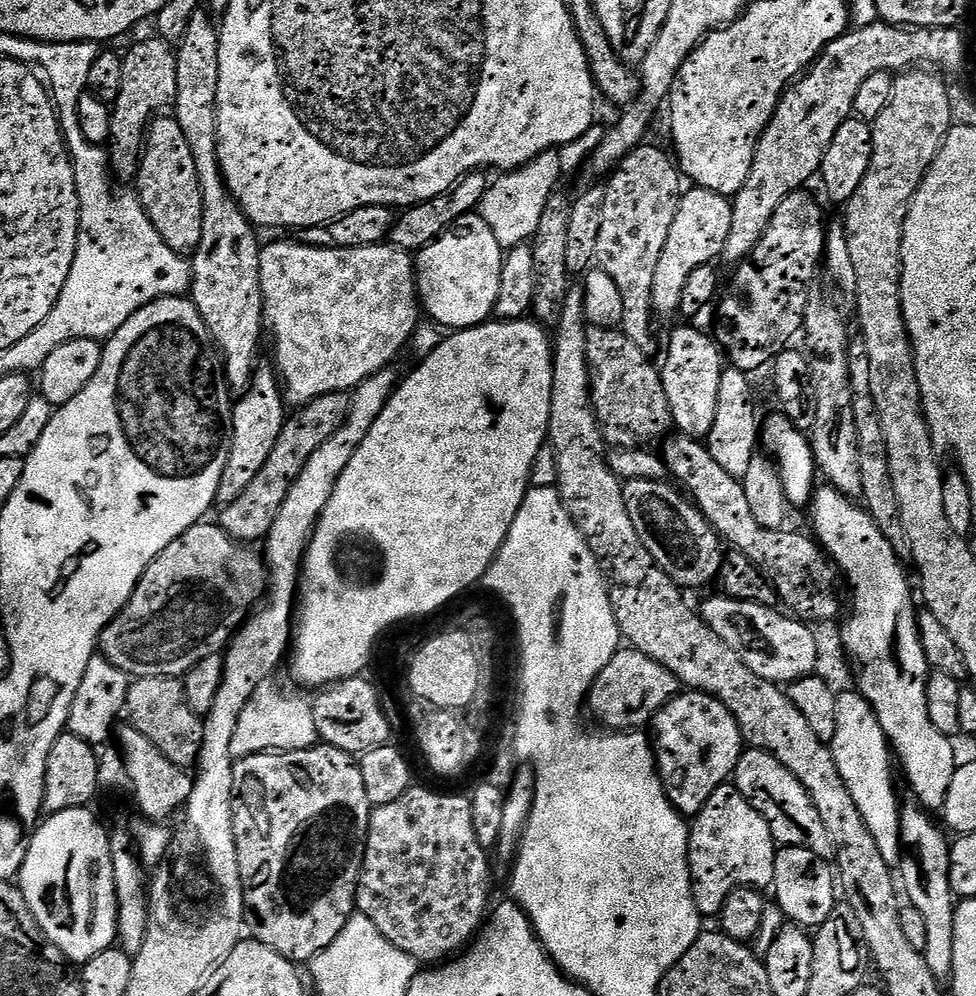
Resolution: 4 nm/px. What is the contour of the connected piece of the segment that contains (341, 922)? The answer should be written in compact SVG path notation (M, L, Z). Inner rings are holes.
M320 742L294 752L260 752L234 766L234 834L244 883L246 928L251 939L293 962L311 962L357 911L356 887L364 869L373 804L366 798L362 770L351 752Z

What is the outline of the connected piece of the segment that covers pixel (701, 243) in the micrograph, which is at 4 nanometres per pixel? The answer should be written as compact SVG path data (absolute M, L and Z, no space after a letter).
M689 187L680 197L678 214L674 214L674 226L670 226L670 238L666 238L666 250L658 260L658 270L654 273L654 298L652 307L664 316L679 313L682 289L690 279L690 274L698 266L713 263L723 253L732 233L732 200L714 190Z

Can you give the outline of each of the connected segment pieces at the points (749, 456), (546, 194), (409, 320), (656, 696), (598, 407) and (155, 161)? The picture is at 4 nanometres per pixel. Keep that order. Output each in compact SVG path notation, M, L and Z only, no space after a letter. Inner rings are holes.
M725 367L722 382L718 385L718 411L714 414L714 426L706 438L710 458L738 481L743 481L750 470L750 462L758 455L762 444L762 416L756 413L756 392L752 389L753 377L740 368Z
M558 151L538 154L520 168L505 171L497 180L488 185L486 194L480 203L478 214L494 230L494 238L498 238L500 247L507 250L520 244L528 244L538 230L538 221L542 218L542 210L546 210L546 202L550 202L552 193L557 191L562 177L558 166Z
M385 242L358 250L326 250L308 244L265 243L260 250L260 285L264 299L264 322L272 335L273 354L286 396L296 406L331 392L354 390L375 372L389 367L392 359L408 344L422 317L416 290L413 257Z
M621 646L617 648L614 658L606 662L602 674L598 674L591 692L588 693L586 704L589 709L596 711L596 720L604 727L601 729L626 732L651 725L658 710L662 710L666 702L679 696L681 691L680 679L670 674L666 666L654 662L654 658L646 658L646 654L636 648Z
M589 327L586 334L586 358L592 383L592 409L596 411L596 421L600 424L605 445L613 449L643 449L651 445L651 440L663 441L673 431L672 411L662 386L660 368L652 365L653 361L645 352L638 350L638 346L634 346L623 330Z
M161 115L149 124L144 157L140 159L140 172L136 176L134 187L137 188L135 191L138 193L140 205L144 207L154 230L162 234L162 242L166 242L170 250L181 254L195 250L202 238L202 190L198 186L198 170L194 170L190 145L182 135L182 126L178 126L178 122L171 115Z

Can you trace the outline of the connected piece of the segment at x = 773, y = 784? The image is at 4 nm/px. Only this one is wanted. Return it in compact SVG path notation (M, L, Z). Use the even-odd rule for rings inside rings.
M749 747L738 758L734 783L737 793L748 800L750 806L754 806L758 814L762 814L762 818L766 818L770 834L777 845L785 848L805 848L826 861L835 861L836 847L830 830L826 828L826 822L822 822L818 806L812 801L806 786L802 786L796 775L786 770L782 762L778 762L778 758L760 748Z

